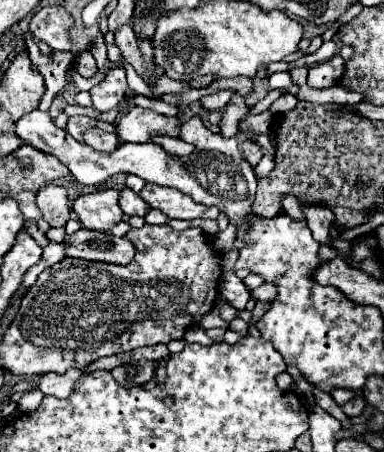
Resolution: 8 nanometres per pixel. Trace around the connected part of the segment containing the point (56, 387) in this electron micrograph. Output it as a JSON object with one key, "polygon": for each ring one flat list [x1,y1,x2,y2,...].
{"polygon":[[68,370,64,374,44,374,38,380,38,390,54,398,68,398,72,394,76,380,80,378,84,378,82,370]]}

